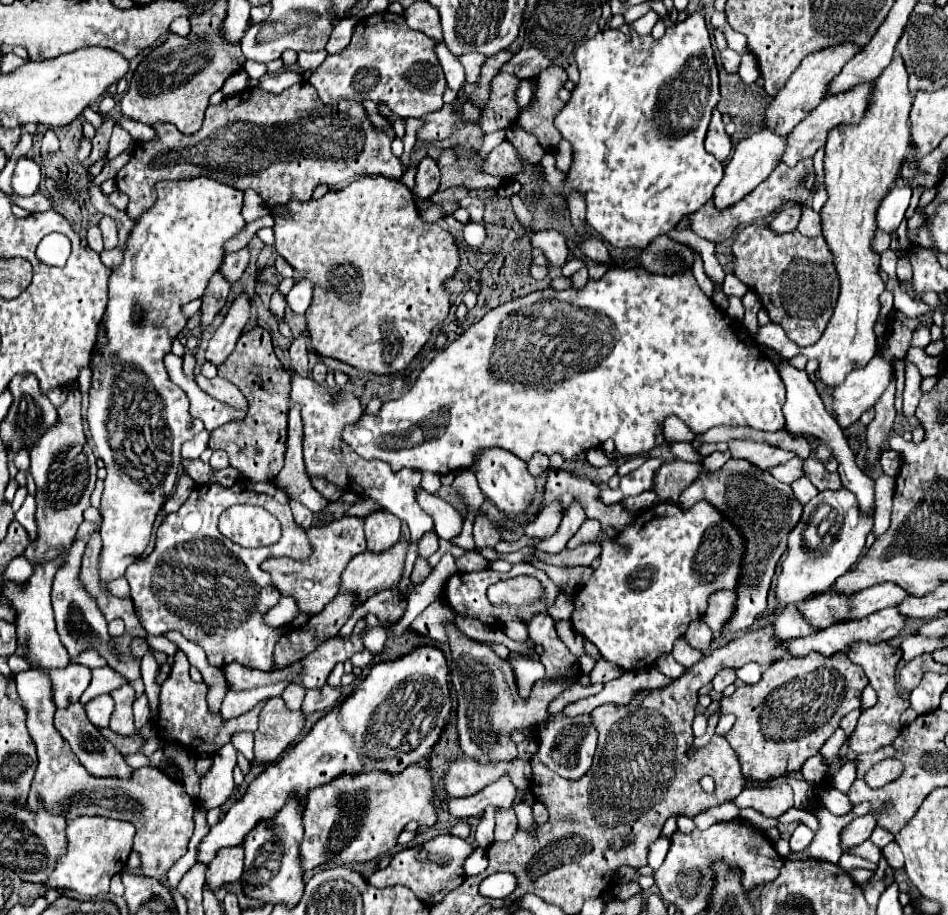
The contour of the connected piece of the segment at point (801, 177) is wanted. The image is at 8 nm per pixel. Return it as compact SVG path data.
M801 160L797 166L787 166L787 164L779 164L765 182L761 182L753 192L749 192L745 198L741 198L737 204L719 210L713 200L705 202L697 212L693 212L691 218L691 228L697 236L707 238L711 242L723 242L727 238L733 236L733 232L739 226L747 226L751 224L751 220L761 220L767 218L769 214L773 214L775 210L779 210L783 204L795 200L795 202L805 202L813 190L815 184L815 174L813 174L813 160Z

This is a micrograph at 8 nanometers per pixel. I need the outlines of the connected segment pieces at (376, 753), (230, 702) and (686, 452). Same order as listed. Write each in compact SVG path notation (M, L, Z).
M417 646L405 656L373 664L367 678L363 678L357 684L351 696L347 696L339 706L335 706L321 720L317 720L311 732L301 742L287 748L285 754L275 764L269 764L267 770L249 784L245 796L239 802L235 802L231 810L223 816L223 820L219 820L211 828L211 832L203 838L203 842L199 844L197 860L209 864L215 858L219 848L243 844L243 838L249 834L249 830L261 820L271 820L275 812L281 810L281 806L285 804L291 792L297 792L301 798L305 798L311 788L327 784L343 772L349 772L349 774L359 774L359 772L369 772L369 770L401 772L409 764L427 760L449 716L451 716L449 664L447 664L445 654L437 646Z
M279 682L279 684L259 686L259 688L251 688L251 690L243 690L243 692L233 692L233 690L229 690L229 694L225 696L223 706L221 706L221 718L223 718L223 720L233 720L233 718L245 714L245 712L251 710L257 702L261 702L261 700L265 700L265 698L279 696L287 684L289 684L289 682Z
M691 442L672 444L670 447L670 452L675 459L688 462L701 462L700 454L693 450Z

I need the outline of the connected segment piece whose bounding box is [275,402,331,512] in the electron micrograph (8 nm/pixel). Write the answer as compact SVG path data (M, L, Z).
M289 404L289 432L287 432L287 452L285 452L285 466L281 474L277 474L277 486L289 486L289 496L305 504L311 512L325 510L331 502L313 488L309 476L303 468L301 460L301 446L303 446L303 418L301 418L301 404Z

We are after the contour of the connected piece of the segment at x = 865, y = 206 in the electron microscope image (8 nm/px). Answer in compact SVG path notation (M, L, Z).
M895 54L893 62L887 66L887 70L883 70L883 74L875 80L871 106L869 106L863 122L859 122L855 126L833 128L827 138L825 188L827 188L829 198L827 198L825 206L821 208L821 218L823 218L823 236L829 244L829 250L833 254L835 268L837 268L837 274L841 280L841 292L839 292L835 312L829 320L829 326L825 328L819 342L813 346L799 347L787 338L781 326L773 322L759 326L758 332L754 336L758 345L773 348L787 359L800 354L807 358L815 358L819 362L819 378L821 378L823 386L831 388L831 390L837 388L847 378L849 372L865 368L867 362L877 354L875 324L877 324L879 310L881 310L879 296L885 290L885 282L879 274L879 252L873 250L873 240L875 240L875 230L877 230L877 208L901 176L901 164L907 156L909 142L911 142L911 122L909 122L911 102L913 102L913 98L909 96L909 88L907 88L907 70L905 70L905 64L901 62L901 56Z

